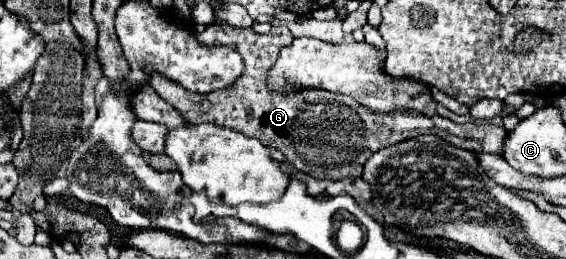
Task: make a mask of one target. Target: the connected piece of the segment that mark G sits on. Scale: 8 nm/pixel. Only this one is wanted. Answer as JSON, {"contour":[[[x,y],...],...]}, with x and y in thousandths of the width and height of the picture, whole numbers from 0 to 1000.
{"contour":[[[390,93],[366,100],[362,124],[352,131],[359,170],[380,178],[408,178],[433,232],[429,293],[401,347],[373,355],[373,363],[345,363],[327,355],[327,340],[313,340],[313,324],[299,324],[299,309],[284,309],[284,293],[270,293],[267,340],[306,417],[313,417],[337,479],[376,471],[383,486],[412,494],[433,525],[447,525],[461,541],[468,564],[489,571],[500,602],[528,656],[553,687],[581,687],[606,695],[613,680],[638,680],[645,625],[670,587],[673,571],[705,556],[712,541],[726,541],[747,517],[776,525],[779,541],[843,587],[885,595],[885,541],[892,541],[892,494],[882,486],[843,486],[843,479],[804,479],[779,448],[670,448],[659,432],[645,432],[638,402],[631,402],[617,371],[588,363],[588,355],[528,355],[525,371],[482,371],[475,340],[468,340],[472,278],[489,232],[489,201],[496,178],[514,170],[518,139],[507,100],[482,100],[475,131],[451,131],[443,108],[412,108],[405,116]]]}

